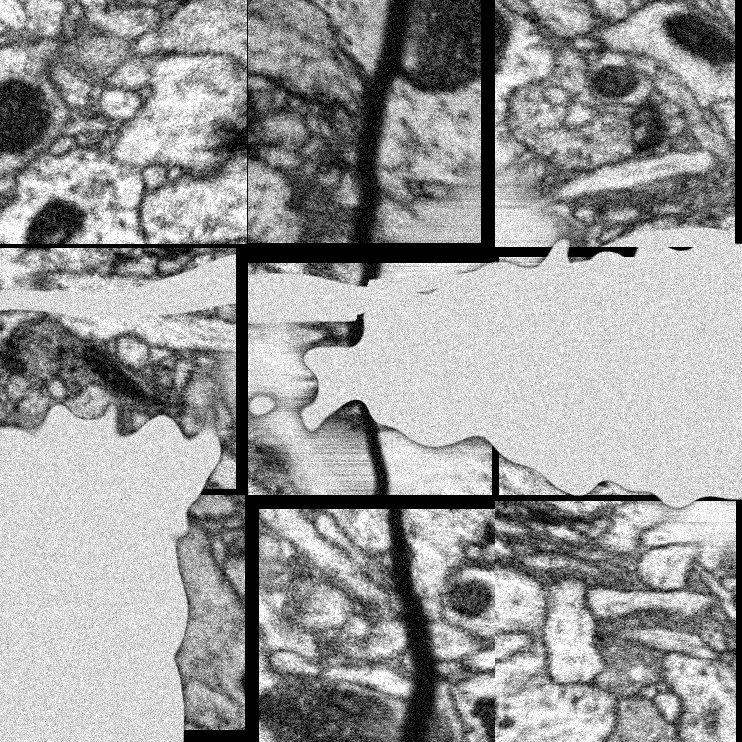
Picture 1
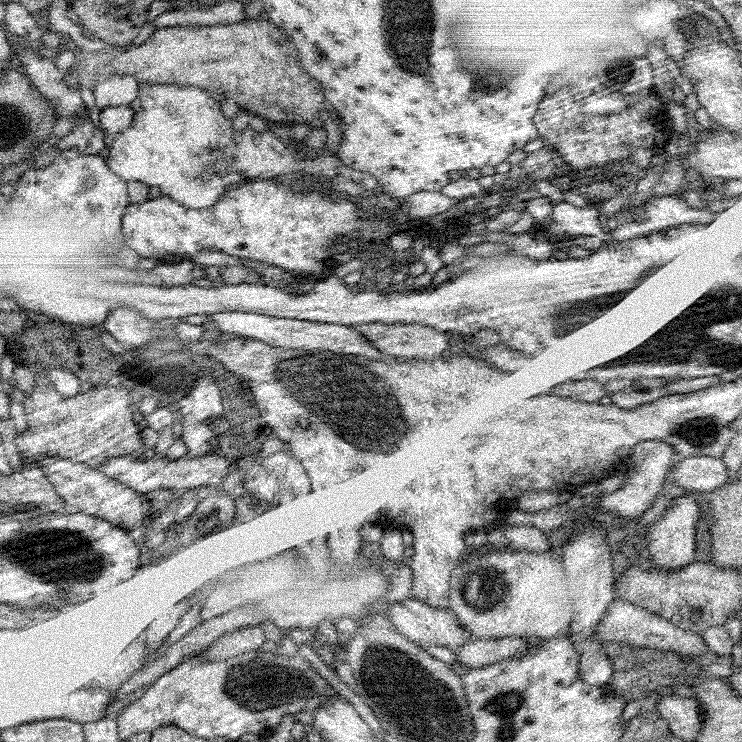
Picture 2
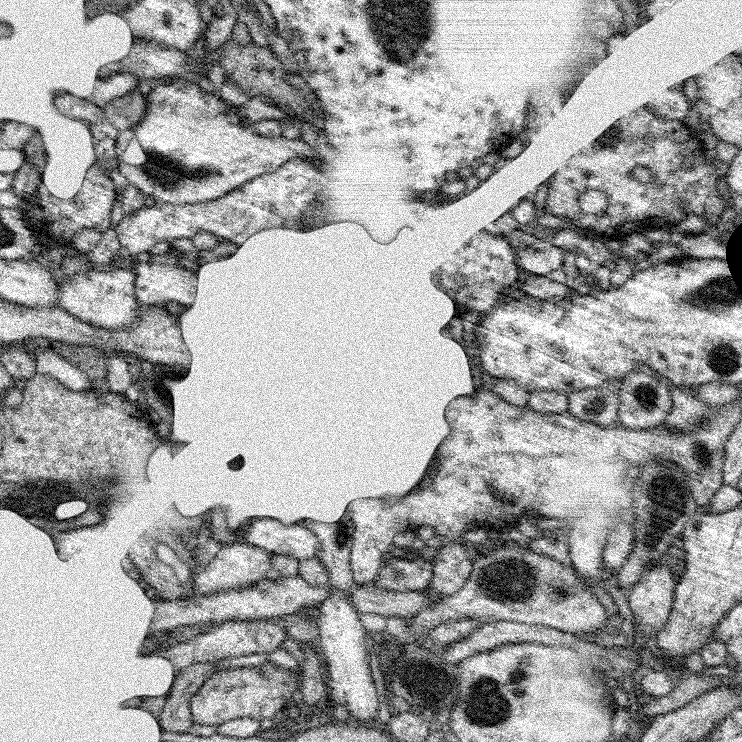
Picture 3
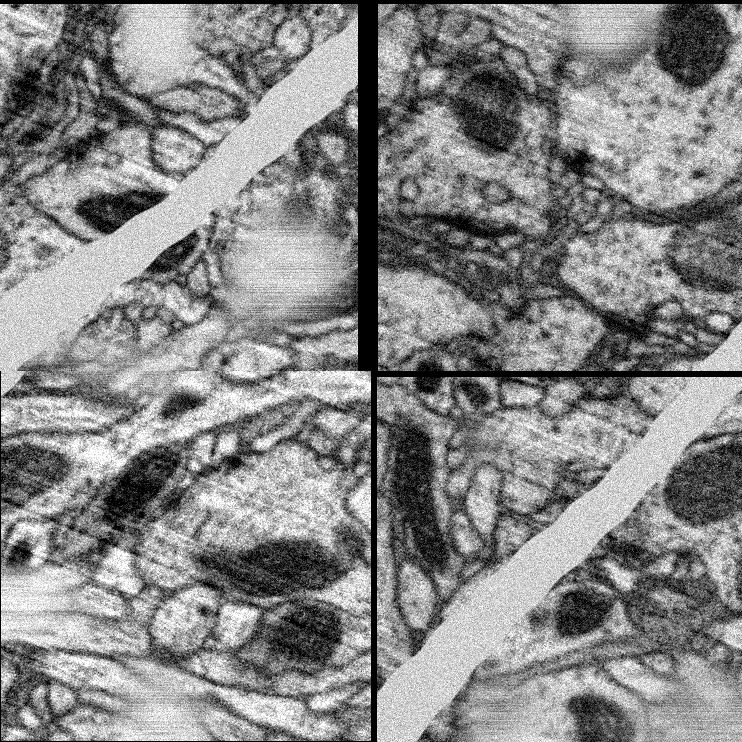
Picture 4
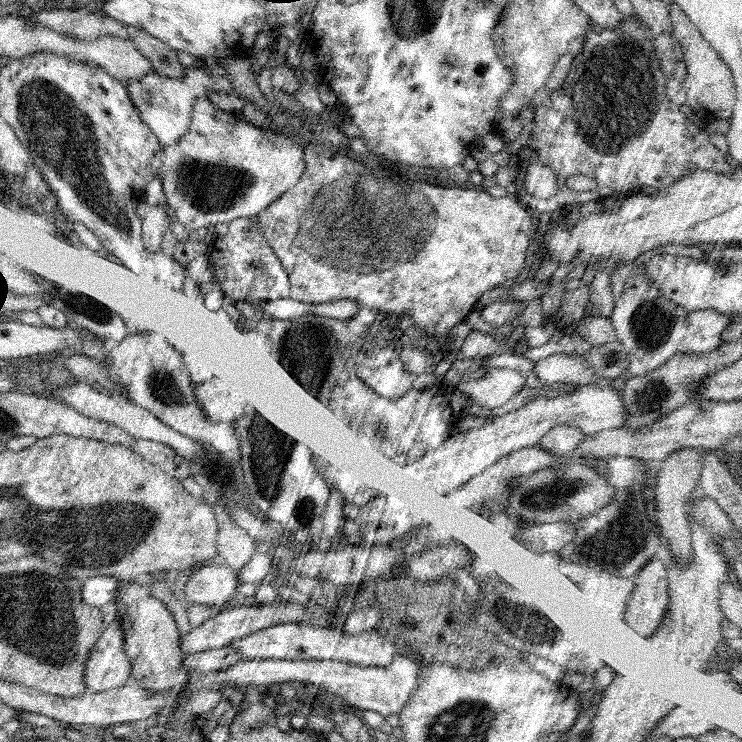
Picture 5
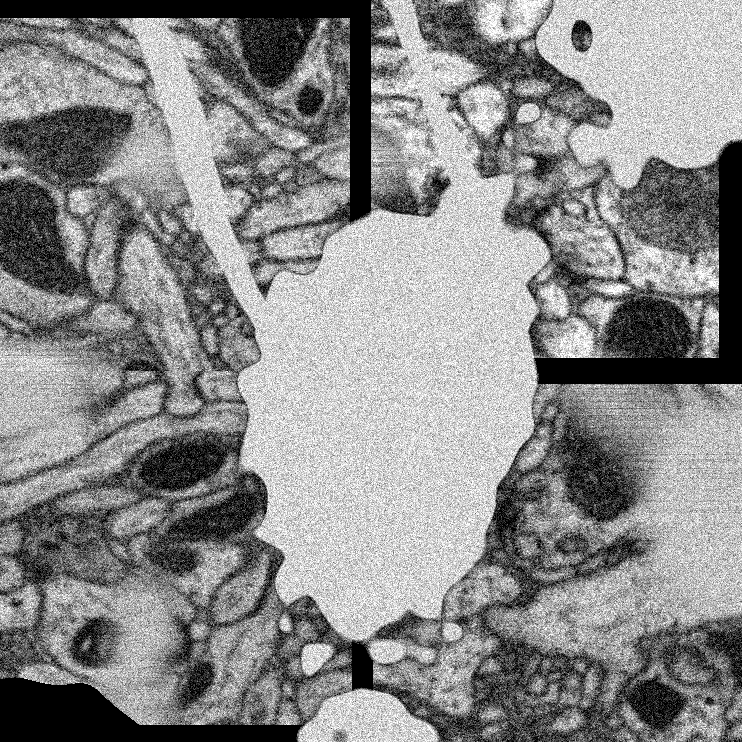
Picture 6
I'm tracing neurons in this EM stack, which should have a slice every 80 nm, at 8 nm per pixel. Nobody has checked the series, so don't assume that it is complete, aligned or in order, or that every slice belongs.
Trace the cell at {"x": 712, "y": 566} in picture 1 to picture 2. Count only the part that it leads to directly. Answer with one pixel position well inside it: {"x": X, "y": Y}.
{"x": 738, "y": 451}

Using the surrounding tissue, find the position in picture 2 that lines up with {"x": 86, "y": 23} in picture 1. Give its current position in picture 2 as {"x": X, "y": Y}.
{"x": 88, "y": 37}

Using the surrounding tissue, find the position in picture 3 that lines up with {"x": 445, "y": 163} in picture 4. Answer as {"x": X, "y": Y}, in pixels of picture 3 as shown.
{"x": 648, "y": 173}

